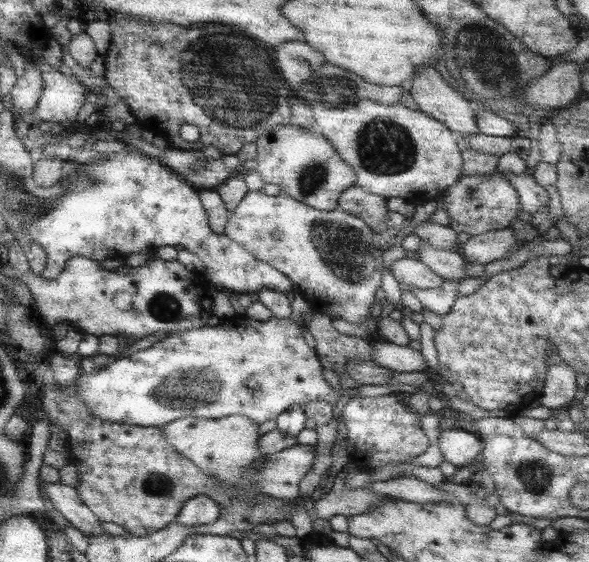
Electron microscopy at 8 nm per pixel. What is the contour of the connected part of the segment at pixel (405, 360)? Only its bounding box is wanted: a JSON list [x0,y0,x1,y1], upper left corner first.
[373,342,428,373]

